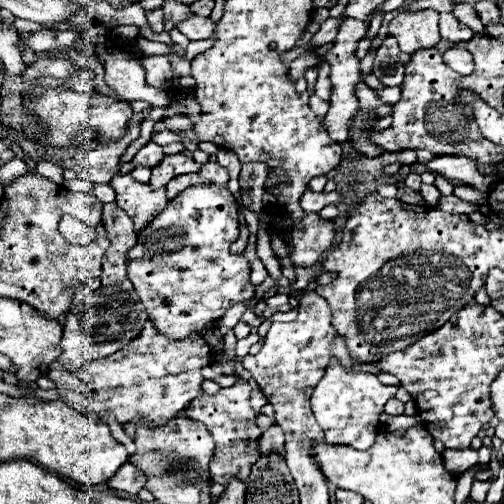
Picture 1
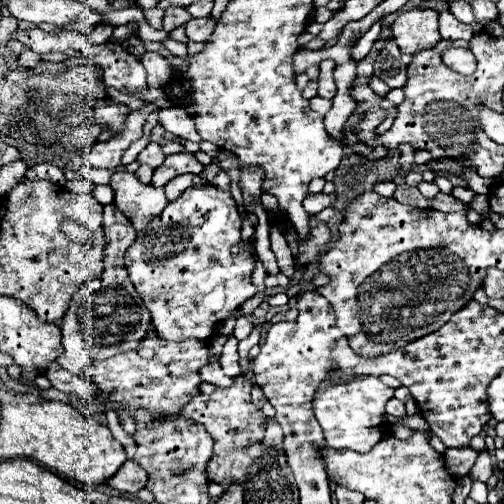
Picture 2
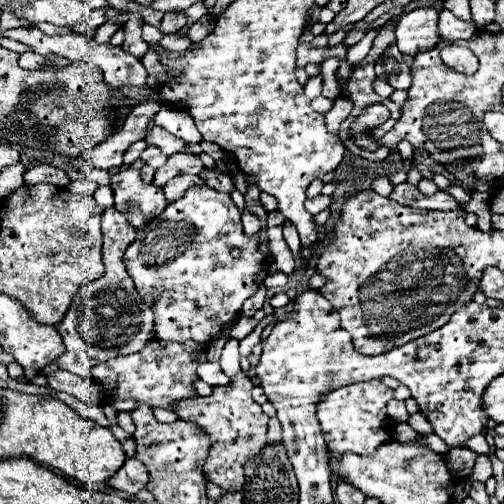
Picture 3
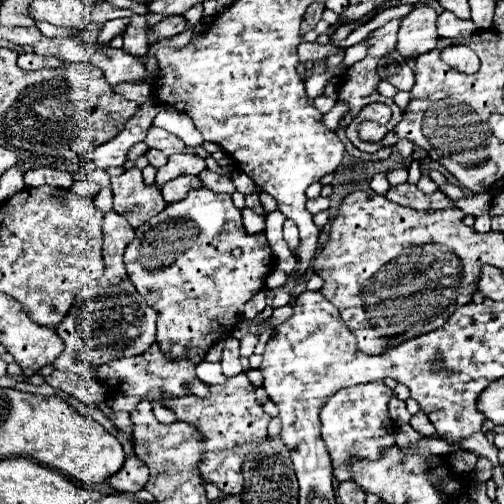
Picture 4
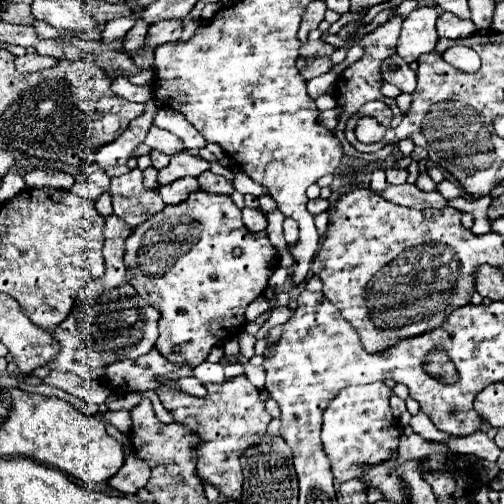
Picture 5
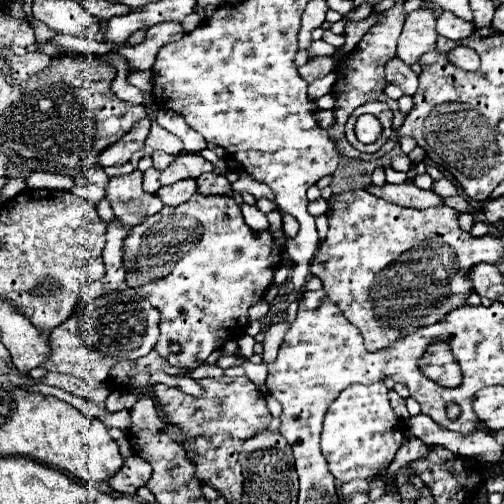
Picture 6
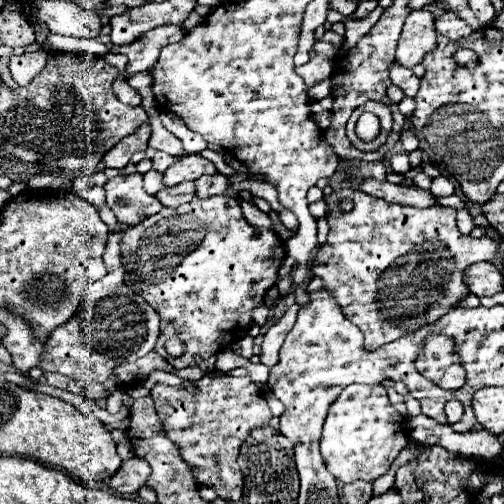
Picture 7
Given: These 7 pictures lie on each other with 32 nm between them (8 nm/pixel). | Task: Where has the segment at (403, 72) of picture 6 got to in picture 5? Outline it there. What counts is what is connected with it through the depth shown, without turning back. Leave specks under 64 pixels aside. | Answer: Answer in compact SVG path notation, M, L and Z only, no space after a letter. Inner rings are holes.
M392 54L382 62L382 78L402 92L412 92L416 88L416 72L398 54Z

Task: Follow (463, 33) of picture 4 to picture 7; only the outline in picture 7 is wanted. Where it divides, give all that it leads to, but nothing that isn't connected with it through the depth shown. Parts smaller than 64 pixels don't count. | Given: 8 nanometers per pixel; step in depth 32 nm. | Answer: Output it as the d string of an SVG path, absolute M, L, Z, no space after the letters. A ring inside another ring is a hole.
M442 12L436 18L436 30L438 34L448 36L450 40L462 40L472 34L472 28L462 18L458 18L454 12Z

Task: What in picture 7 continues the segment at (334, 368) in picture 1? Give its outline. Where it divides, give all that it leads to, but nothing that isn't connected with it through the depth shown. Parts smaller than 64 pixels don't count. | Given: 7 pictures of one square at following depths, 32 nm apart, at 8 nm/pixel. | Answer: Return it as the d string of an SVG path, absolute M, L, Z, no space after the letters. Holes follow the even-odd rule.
M352 384L342 390L342 394L332 402L328 410L320 440L320 452L336 480L344 484L358 478L372 482L388 472L398 452L408 444L406 432L406 420L394 412L388 400L388 392L382 384Z

